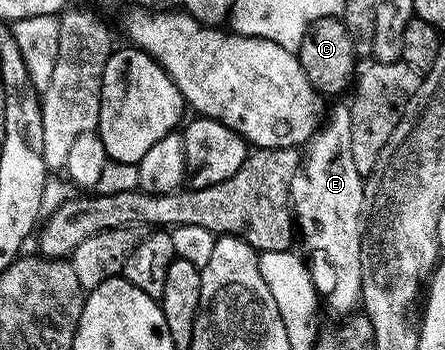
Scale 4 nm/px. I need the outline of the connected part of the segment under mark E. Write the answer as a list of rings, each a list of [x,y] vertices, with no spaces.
[[[334,106],[332,121],[327,121],[309,138],[303,150],[302,171],[290,183],[289,199],[294,229],[299,240],[300,237],[304,240],[303,252],[317,298],[334,316],[347,318],[362,305],[364,177],[354,167],[354,155],[350,151],[349,106]]]

